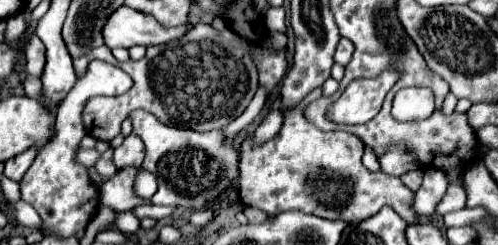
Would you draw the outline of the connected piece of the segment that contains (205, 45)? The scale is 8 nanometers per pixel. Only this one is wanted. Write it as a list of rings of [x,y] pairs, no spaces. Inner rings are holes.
[[[197,23],[183,37],[147,47],[147,55],[139,61],[119,63],[111,50],[102,45],[89,55],[73,60],[77,77],[82,77],[87,63],[101,59],[123,67],[133,77],[133,87],[119,97],[93,97],[83,111],[87,135],[99,141],[111,141],[119,135],[121,123],[133,109],[153,113],[161,123],[177,129],[193,129],[197,133],[219,131],[237,119],[257,91],[257,69],[249,47],[231,29],[215,31],[211,25]]]

